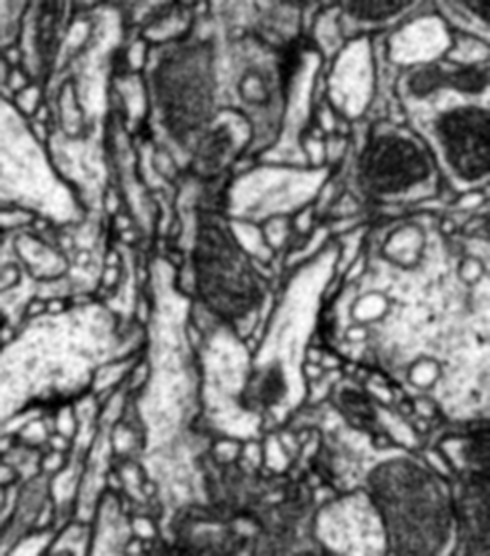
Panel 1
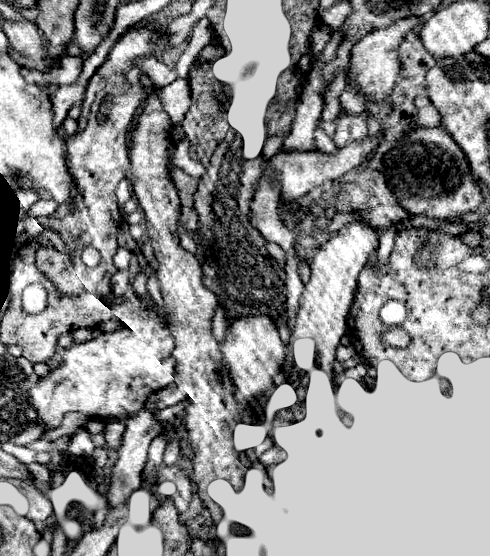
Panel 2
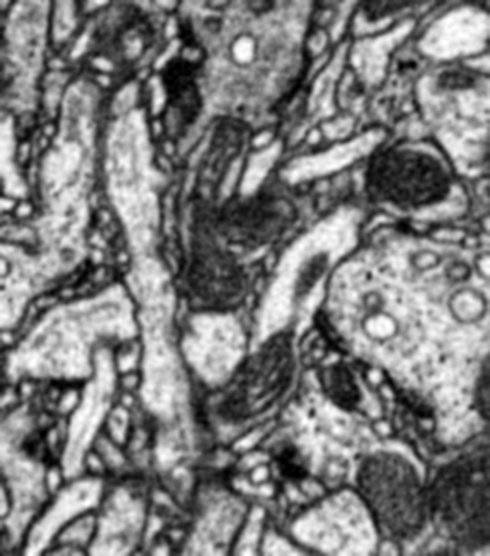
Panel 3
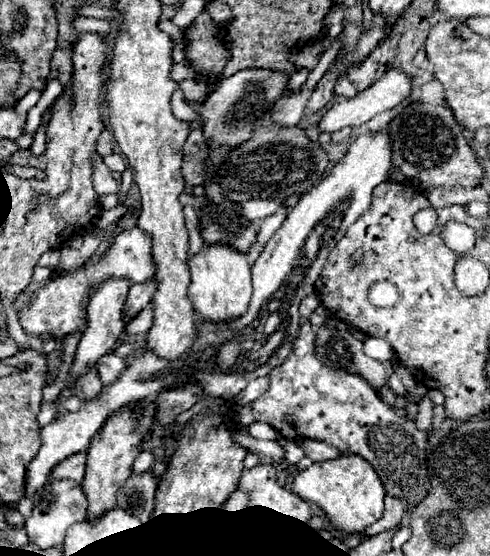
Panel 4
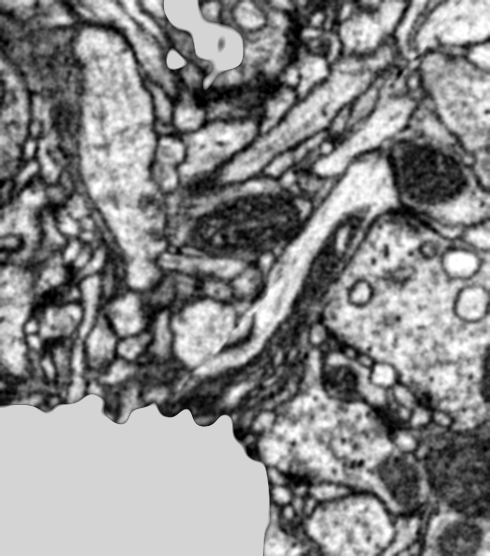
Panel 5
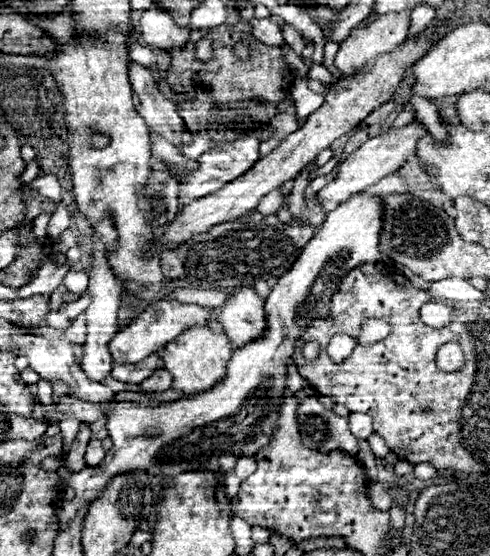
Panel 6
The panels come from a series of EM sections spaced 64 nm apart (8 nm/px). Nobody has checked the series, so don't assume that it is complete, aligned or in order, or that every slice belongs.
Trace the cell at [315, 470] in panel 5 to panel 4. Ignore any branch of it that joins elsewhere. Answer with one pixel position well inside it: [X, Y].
[309, 400]

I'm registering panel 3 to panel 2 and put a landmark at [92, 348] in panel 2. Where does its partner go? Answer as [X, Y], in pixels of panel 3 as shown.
[50, 310]

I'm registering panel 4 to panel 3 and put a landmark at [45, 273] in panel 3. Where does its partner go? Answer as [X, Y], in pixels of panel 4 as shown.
[57, 223]

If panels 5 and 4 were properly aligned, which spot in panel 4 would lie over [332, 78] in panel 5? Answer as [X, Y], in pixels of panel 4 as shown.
[367, 24]

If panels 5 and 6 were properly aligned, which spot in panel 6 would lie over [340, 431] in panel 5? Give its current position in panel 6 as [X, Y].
[320, 483]

